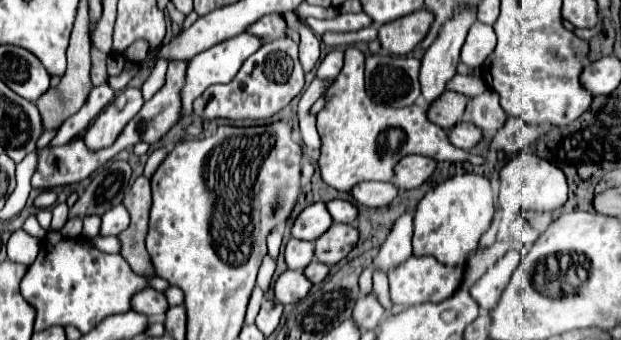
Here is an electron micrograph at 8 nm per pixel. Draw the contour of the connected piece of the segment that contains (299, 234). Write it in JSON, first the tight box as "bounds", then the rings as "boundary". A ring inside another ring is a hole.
{"bounds":[291,203,333,241],"boundary":[[[313,203],[301,211],[291,233],[295,239],[313,241],[313,239],[319,239],[319,235],[323,235],[331,225],[333,225],[333,219],[327,211],[327,205],[325,203]]]}

